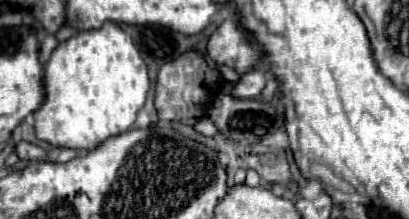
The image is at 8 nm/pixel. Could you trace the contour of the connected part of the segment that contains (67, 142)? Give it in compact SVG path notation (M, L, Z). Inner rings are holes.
M114 22L62 42L44 66L46 100L34 112L36 136L54 148L94 150L106 138L130 130L150 88L146 64L132 38Z

